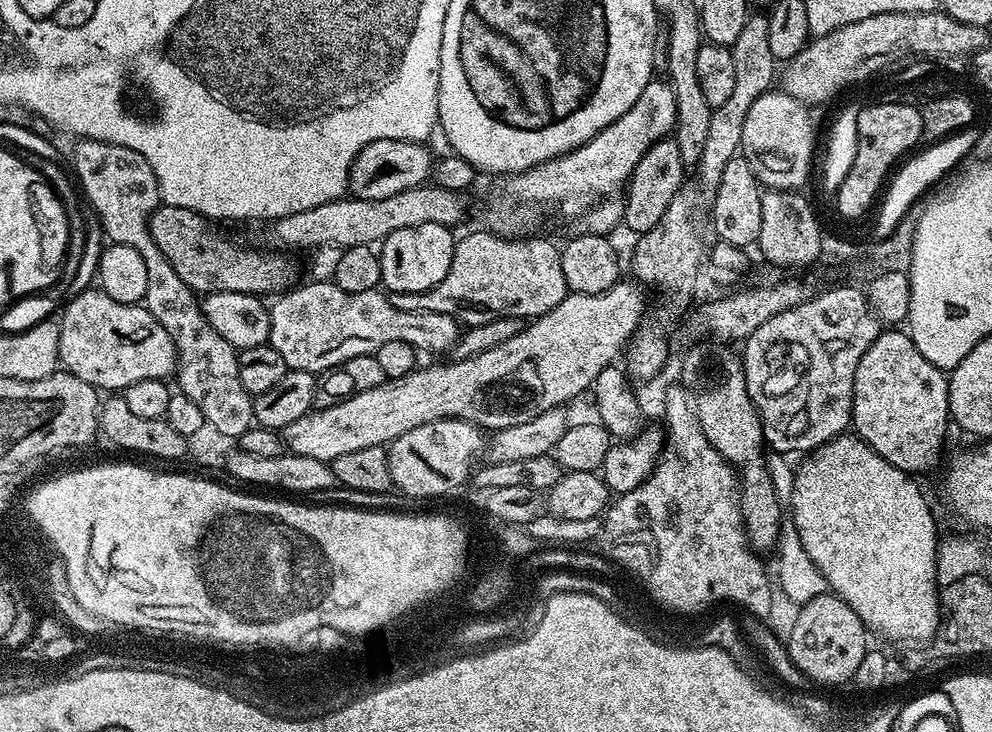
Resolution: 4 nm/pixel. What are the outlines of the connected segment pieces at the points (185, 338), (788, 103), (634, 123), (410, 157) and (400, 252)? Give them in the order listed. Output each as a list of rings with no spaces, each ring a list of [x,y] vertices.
[[[91,138],[77,139],[75,144],[76,149],[72,152],[73,169],[71,168],[71,171],[74,176],[74,171],[76,171],[77,177],[75,176],[75,179],[78,181],[79,191],[80,188],[84,191],[89,206],[96,211],[93,212],[95,219],[100,221],[100,227],[104,229],[105,237],[114,244],[134,246],[134,250],[138,250],[138,254],[142,254],[142,262],[146,262],[146,294],[142,304],[162,326],[162,330],[166,330],[166,334],[170,334],[170,338],[174,342],[176,347],[174,380],[180,383],[177,384],[179,391],[184,392],[186,398],[191,398],[198,405],[198,410],[202,410],[204,423],[210,425],[217,437],[238,438],[242,434],[246,434],[246,430],[254,427],[252,419],[254,397],[246,390],[246,386],[242,386],[242,378],[238,378],[238,350],[234,346],[230,346],[230,342],[226,342],[226,338],[222,338],[222,334],[218,334],[218,330],[214,330],[214,326],[210,326],[210,322],[206,322],[197,293],[193,292],[190,286],[186,286],[186,282],[182,282],[182,278],[178,278],[178,274],[174,274],[174,266],[170,266],[166,254],[162,254],[162,250],[158,250],[158,246],[150,234],[148,219],[162,204],[158,178],[154,178],[154,170],[150,166],[150,162],[146,162],[146,158],[142,158],[142,154],[138,154],[138,150],[130,150],[121,144],[111,144]]]
[[[783,90],[763,92],[750,106],[742,126],[740,147],[746,162],[754,170],[757,180],[768,190],[800,190],[808,180],[812,168],[812,151],[816,148],[816,132],[812,129],[812,116],[800,100]]]
[[[654,78],[638,94],[638,102],[622,114],[610,126],[606,126],[594,138],[590,138],[582,146],[570,150],[566,154],[554,157],[553,160],[544,160],[538,166],[534,166],[525,172],[513,172],[499,181],[500,188],[492,192],[492,197],[488,200],[488,224],[487,231],[496,233],[497,236],[505,238],[520,238],[535,226],[536,220],[533,216],[532,208],[545,208],[548,212],[557,211],[562,216],[573,216],[578,218],[589,209],[599,204],[601,200],[611,197],[616,187],[627,185],[628,178],[631,176],[634,166],[642,162],[642,154],[646,154],[655,144],[661,143],[664,136],[673,131],[676,126],[676,103],[674,102],[674,90],[671,83],[664,78]]]
[[[382,138],[378,142],[370,142],[354,158],[348,175],[348,192],[358,200],[377,200],[390,198],[393,194],[402,194],[404,190],[419,188],[432,175],[434,156],[424,149],[423,143],[414,140],[391,140]]]
[[[441,224],[406,226],[402,230],[394,230],[394,234],[390,234],[383,240],[378,248],[382,266],[381,285],[392,294],[425,292],[438,286],[438,282],[442,282],[442,278],[450,274],[450,262],[454,258],[456,242],[457,237],[453,229]]]

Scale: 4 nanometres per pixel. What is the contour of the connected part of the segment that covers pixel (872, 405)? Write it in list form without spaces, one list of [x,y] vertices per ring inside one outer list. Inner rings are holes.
[[[884,330],[880,337],[862,354],[858,370],[854,374],[852,395],[852,423],[855,435],[873,448],[886,462],[909,474],[928,472],[940,460],[944,448],[944,435],[950,428],[948,415],[948,376],[922,358],[918,346],[904,330]]]

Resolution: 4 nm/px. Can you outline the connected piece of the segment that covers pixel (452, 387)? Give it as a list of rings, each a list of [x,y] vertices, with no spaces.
[[[635,282],[615,284],[610,286],[610,290],[606,290],[602,294],[578,294],[573,292],[565,296],[562,302],[558,302],[558,306],[554,306],[554,310],[550,310],[544,316],[535,317],[520,333],[514,334],[509,341],[502,342],[484,353],[474,354],[473,357],[468,357],[465,360],[452,358],[448,360],[449,364],[432,364],[429,368],[418,366],[410,374],[406,374],[402,378],[385,379],[384,383],[374,386],[370,390],[348,396],[344,400],[329,403],[329,408],[317,407],[315,410],[306,413],[302,418],[298,418],[298,422],[290,422],[290,426],[282,429],[283,447],[293,456],[309,456],[310,458],[318,458],[319,460],[330,462],[342,454],[350,454],[350,450],[366,450],[366,446],[388,446],[392,441],[398,439],[400,435],[406,434],[408,430],[412,430],[416,426],[422,426],[431,420],[465,420],[475,424],[481,430],[495,430],[506,426],[522,426],[522,422],[530,422],[530,418],[538,418],[538,414],[544,414],[546,410],[551,408],[567,405],[567,400],[572,400],[575,396],[582,395],[584,391],[587,393],[593,387],[598,374],[602,374],[604,368],[609,367],[615,361],[612,359],[619,352],[621,355],[625,351],[628,341],[631,340],[632,335],[636,333],[636,329],[640,327],[646,316],[646,313],[644,313],[644,296],[640,292],[643,292],[641,285]]]

